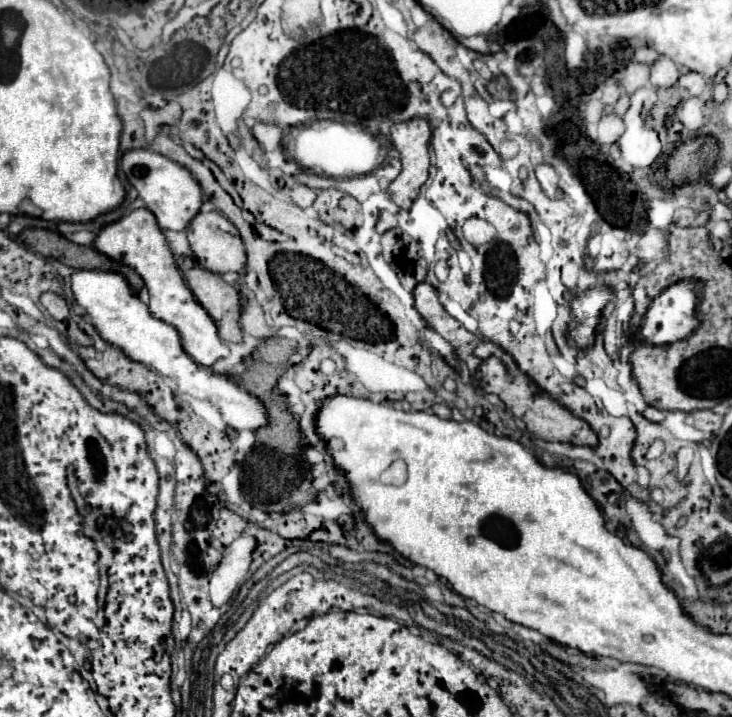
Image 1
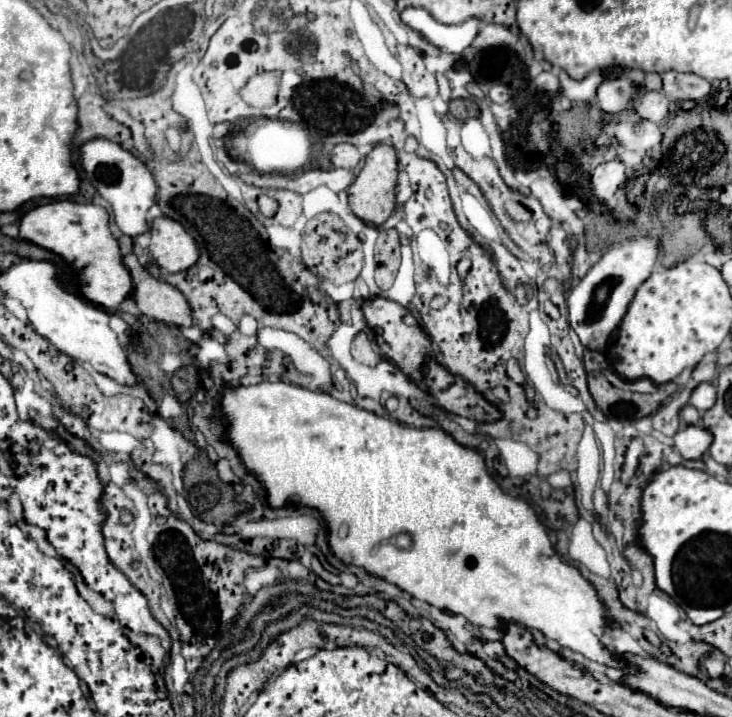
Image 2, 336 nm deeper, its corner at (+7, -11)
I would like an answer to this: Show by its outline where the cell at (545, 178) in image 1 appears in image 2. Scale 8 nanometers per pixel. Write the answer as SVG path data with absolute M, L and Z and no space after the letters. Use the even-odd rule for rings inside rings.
M555 223L555 225L551 227L549 245L551 245L551 249L555 251L557 263L567 261L567 257L571 255L571 251L569 251L569 243L567 243L567 231L563 229L563 225L561 225L561 223Z

